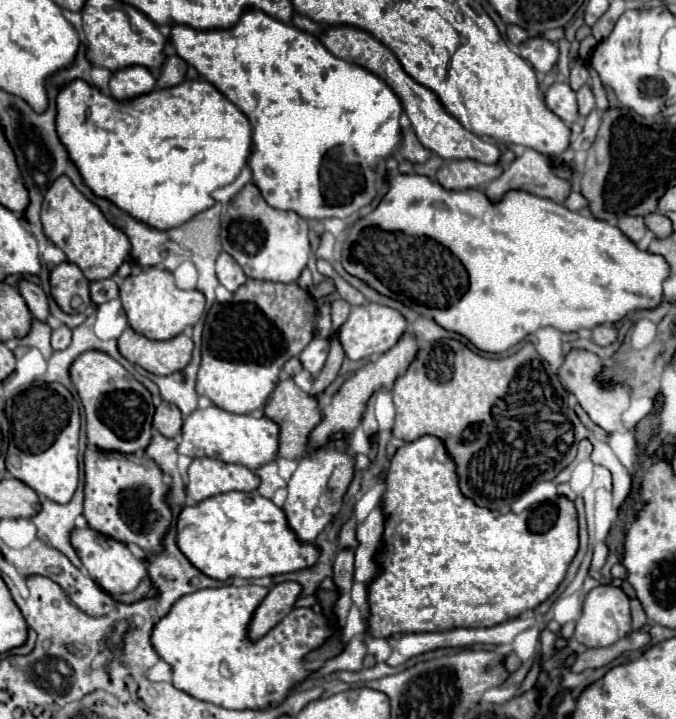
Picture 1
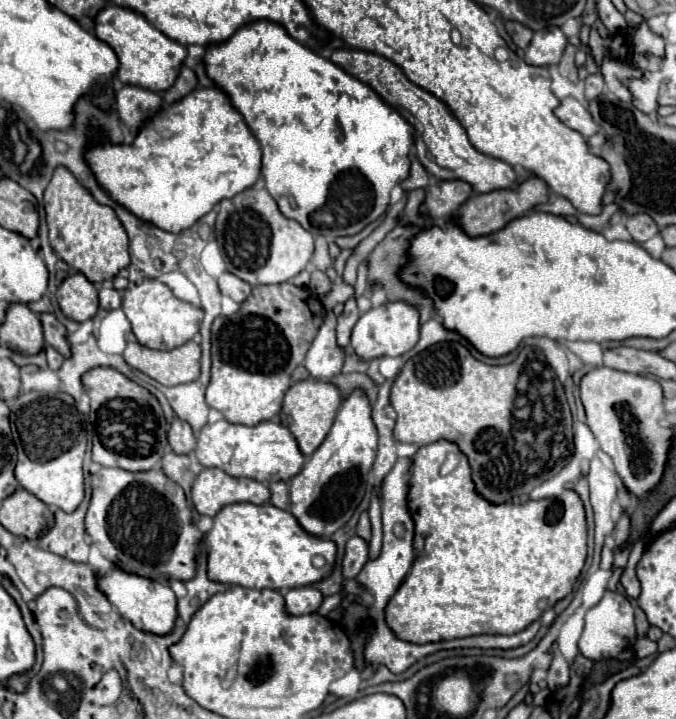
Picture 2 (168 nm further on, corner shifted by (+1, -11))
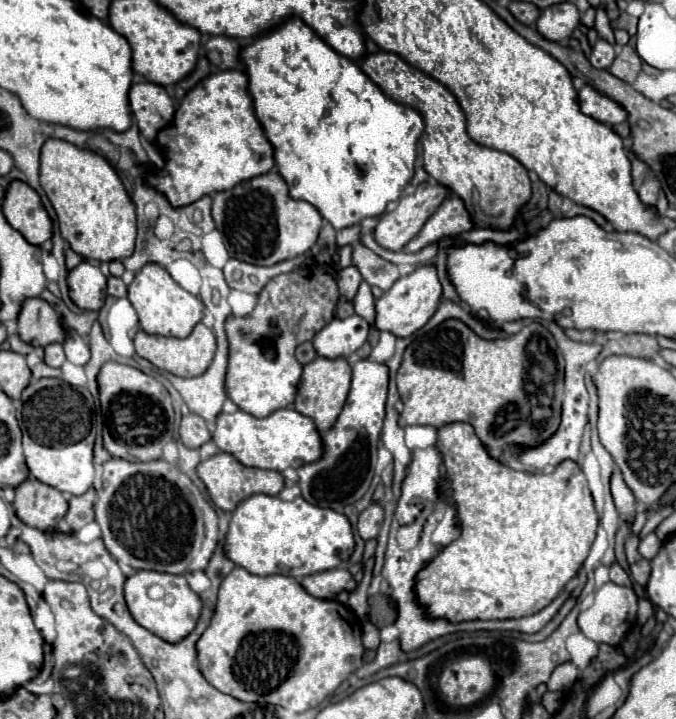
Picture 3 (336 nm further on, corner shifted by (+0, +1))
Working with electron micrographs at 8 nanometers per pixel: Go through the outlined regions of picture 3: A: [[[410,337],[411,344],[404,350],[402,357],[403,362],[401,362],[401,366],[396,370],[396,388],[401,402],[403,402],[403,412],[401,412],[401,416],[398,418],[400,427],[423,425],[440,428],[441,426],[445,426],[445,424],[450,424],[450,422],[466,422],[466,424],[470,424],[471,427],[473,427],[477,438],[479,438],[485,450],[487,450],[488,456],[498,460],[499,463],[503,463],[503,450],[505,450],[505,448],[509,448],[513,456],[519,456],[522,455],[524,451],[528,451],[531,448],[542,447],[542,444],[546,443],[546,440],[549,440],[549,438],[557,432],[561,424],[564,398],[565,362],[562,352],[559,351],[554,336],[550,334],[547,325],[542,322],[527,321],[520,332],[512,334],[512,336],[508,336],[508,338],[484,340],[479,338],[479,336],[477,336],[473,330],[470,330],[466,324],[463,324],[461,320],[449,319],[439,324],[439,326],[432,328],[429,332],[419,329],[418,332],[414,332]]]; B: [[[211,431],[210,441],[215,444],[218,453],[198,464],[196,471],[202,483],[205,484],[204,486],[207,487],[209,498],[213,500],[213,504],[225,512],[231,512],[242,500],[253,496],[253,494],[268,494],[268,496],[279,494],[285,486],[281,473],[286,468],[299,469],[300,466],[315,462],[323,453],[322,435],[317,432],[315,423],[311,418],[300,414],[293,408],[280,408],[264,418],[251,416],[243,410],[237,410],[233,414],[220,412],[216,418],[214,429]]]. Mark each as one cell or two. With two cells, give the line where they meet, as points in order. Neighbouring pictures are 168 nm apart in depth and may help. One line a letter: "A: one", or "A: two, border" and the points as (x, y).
A: one
B: two, border (218, 452), (226, 451), (244, 465), (275, 469), (280, 473)

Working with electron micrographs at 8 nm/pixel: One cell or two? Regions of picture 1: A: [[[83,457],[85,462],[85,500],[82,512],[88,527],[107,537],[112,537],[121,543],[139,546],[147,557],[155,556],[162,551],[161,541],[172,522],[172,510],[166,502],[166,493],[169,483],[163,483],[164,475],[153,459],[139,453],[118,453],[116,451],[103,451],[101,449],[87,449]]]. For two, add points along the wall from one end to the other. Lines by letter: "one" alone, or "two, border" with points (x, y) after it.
A: one

